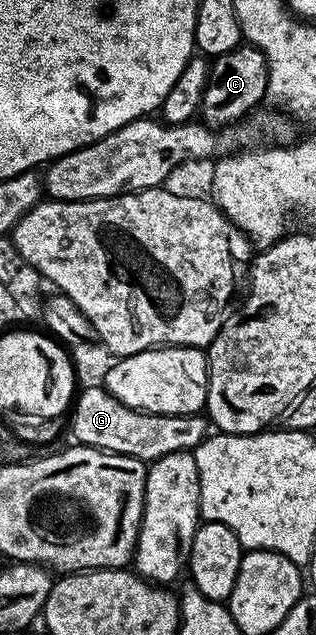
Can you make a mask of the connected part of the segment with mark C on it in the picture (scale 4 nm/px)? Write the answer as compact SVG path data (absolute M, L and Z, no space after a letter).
M240 46L229 50L229 54L214 57L210 66L201 109L202 123L215 130L231 126L242 121L246 112L251 112L259 103L264 103L267 94L267 59L261 49Z

